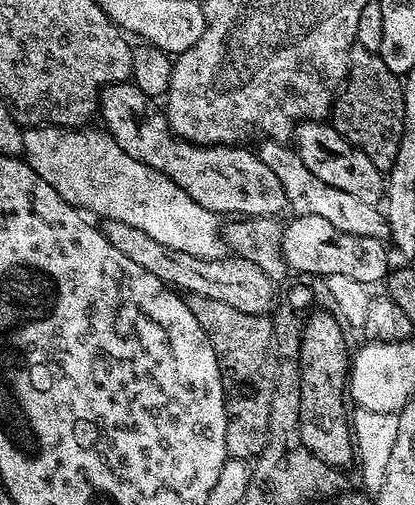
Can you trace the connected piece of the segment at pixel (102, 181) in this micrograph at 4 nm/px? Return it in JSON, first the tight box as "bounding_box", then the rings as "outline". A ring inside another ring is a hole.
{"bounding_box":[25,127,221,258],"outline":[[[58,127],[32,128],[25,137],[27,144],[25,149],[25,159],[33,167],[33,171],[37,175],[41,175],[41,179],[45,179],[45,183],[52,185],[62,197],[80,210],[88,211],[87,209],[92,209],[93,212],[99,213],[98,216],[100,218],[112,217],[115,220],[121,220],[123,223],[127,223],[130,227],[137,227],[138,230],[145,231],[145,234],[149,235],[152,239],[157,239],[157,241],[163,243],[165,247],[176,249],[179,252],[188,252],[189,255],[201,258],[218,258],[220,256],[219,249],[221,250],[221,225],[220,222],[215,222],[218,221],[216,214],[212,213],[211,210],[207,209],[205,206],[199,205],[195,202],[186,191],[181,187],[174,185],[165,174],[159,173],[155,169],[151,169],[143,164],[143,162],[130,157],[130,155],[126,153],[117,142],[115,142],[115,138],[112,137],[110,133],[106,131],[100,131],[100,133],[98,133],[97,130],[91,128],[92,127],[83,127],[80,129],[60,129]]]}

